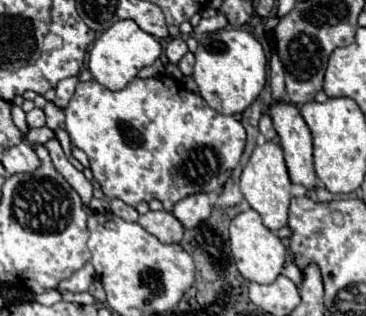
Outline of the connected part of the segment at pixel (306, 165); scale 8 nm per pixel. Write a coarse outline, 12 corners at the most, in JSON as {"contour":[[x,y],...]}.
{"contour":[[275,103],[271,117],[291,181],[317,189],[313,141],[295,105]]}

